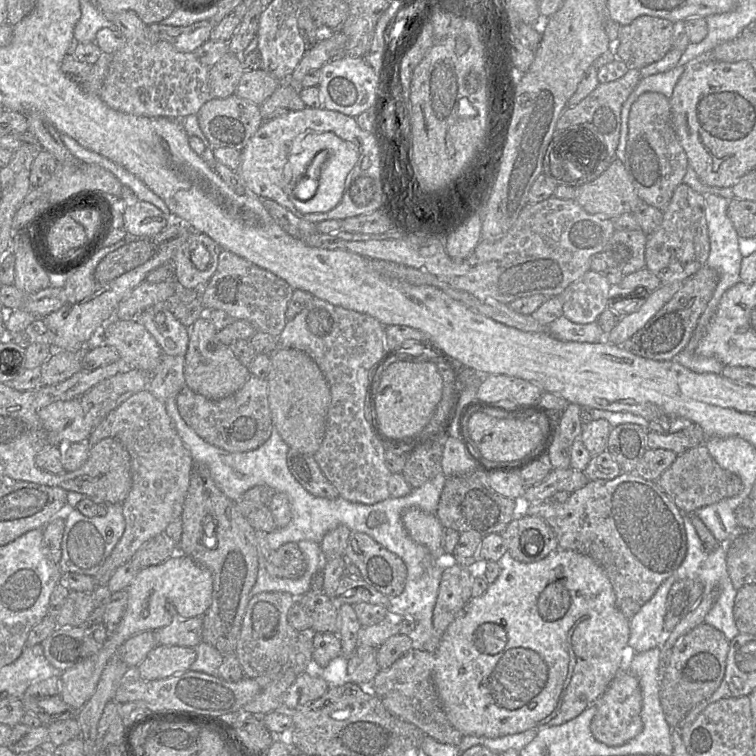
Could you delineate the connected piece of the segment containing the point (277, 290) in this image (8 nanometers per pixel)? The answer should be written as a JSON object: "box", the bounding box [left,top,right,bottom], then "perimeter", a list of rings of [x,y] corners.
{"box":[201,250,293,338],"perimeter":[[[221,250],[216,272],[201,290],[201,302],[206,311],[223,310],[234,320],[250,322],[257,332],[278,338],[287,323],[286,310],[292,294],[293,289],[283,279],[230,251]]]}

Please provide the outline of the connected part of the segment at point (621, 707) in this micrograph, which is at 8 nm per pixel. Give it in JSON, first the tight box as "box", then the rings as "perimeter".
{"box":[590,668,642,746],"perimeter":[[[622,668],[596,701],[596,713],[590,724],[591,732],[599,742],[608,746],[623,745],[642,731],[641,710],[642,693],[639,680],[627,668]]]}

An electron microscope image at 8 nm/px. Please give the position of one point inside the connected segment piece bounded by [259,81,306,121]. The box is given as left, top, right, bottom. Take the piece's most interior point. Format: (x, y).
(286, 98)

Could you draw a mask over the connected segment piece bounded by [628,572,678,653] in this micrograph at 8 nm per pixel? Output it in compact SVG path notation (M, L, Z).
M675 572L658 587L655 594L631 618L628 651L644 652L660 646L665 637L664 618L668 592L676 580Z

